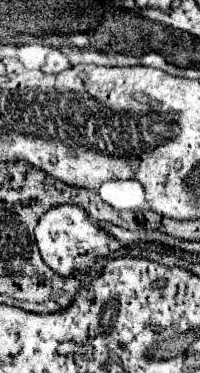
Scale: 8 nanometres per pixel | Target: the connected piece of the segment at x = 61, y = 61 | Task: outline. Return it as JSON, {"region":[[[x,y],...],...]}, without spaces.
{"region":[[[54,50],[48,58],[46,58],[46,64],[44,64],[44,72],[46,74],[56,74],[56,72],[64,72],[70,68],[70,60],[60,52],[60,50]]]}

